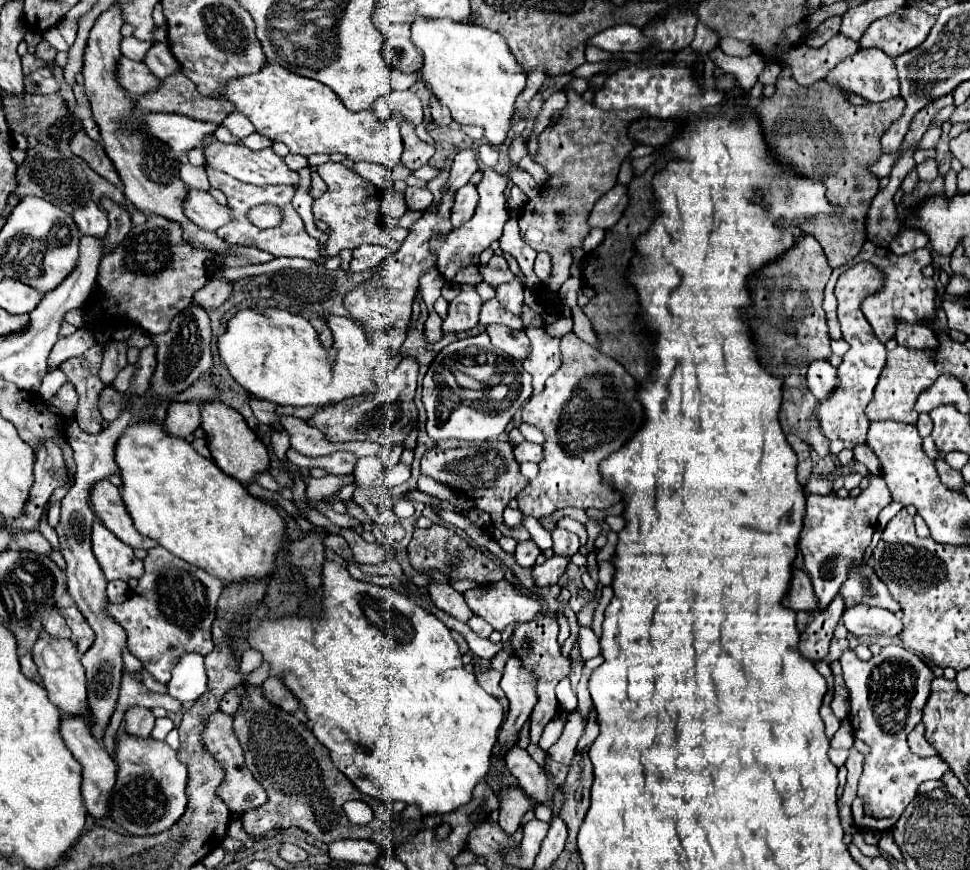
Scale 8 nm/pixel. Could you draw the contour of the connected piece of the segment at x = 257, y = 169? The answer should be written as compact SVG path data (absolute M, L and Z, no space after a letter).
M212 141L206 149L204 149L204 159L206 159L206 167L212 169L220 169L228 175L232 175L238 181L244 183L252 183L252 185L294 185L298 181L298 173L290 171L284 161L274 153L272 147L266 149L258 149L252 151L242 143L220 143L220 141Z

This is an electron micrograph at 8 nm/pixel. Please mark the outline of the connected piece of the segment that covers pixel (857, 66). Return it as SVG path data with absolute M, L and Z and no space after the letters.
M876 47L860 49L860 51L856 51L856 55L842 59L832 71L828 71L824 81L838 85L842 89L854 91L854 93L866 97L870 103L880 103L880 101L886 101L886 99L900 95L900 81L898 81L894 61L882 49L876 49Z

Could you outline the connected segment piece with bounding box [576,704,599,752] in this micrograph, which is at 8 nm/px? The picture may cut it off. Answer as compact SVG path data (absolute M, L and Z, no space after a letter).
M592 704L590 715L589 715L589 722L584 729L584 732L582 737L580 738L580 741L578 742L576 751L580 752L585 747L589 747L595 741L598 735L599 735L599 725L597 723L595 707Z

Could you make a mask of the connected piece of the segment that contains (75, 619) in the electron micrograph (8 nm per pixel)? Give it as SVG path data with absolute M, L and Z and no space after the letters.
M72 605L72 607L62 607L60 613L62 613L62 617L66 619L68 627L72 629L72 641L76 643L78 651L80 651L80 653L86 653L86 651L90 649L92 641L94 641L94 631L88 627L84 615L80 615L80 611L78 611L76 605Z

